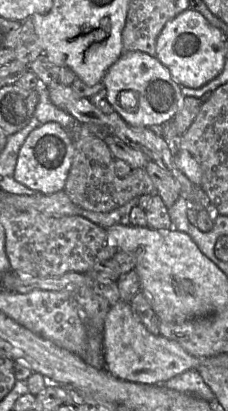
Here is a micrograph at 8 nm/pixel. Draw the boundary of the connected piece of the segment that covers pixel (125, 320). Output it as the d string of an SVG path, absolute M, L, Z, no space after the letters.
M118 301L108 311L104 326L105 370L114 377L139 384L165 382L188 370L196 370L200 359L189 355L177 342L151 334L132 310L130 303Z

